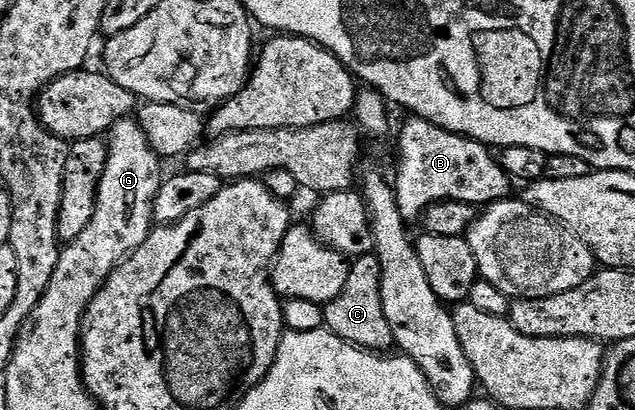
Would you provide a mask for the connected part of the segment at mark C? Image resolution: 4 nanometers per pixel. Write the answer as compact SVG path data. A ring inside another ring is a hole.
M375 253L364 254L349 265L346 282L340 295L330 300L323 307L327 329L337 334L342 340L352 342L355 346L363 346L373 352L388 352L393 349L392 329L386 320L386 312L382 312L382 296L380 292L380 265Z

